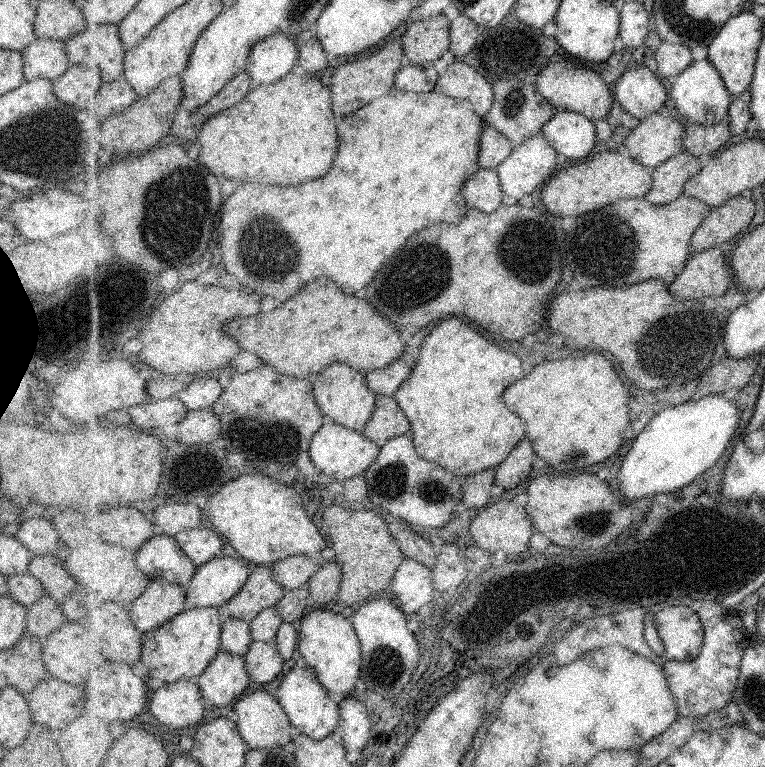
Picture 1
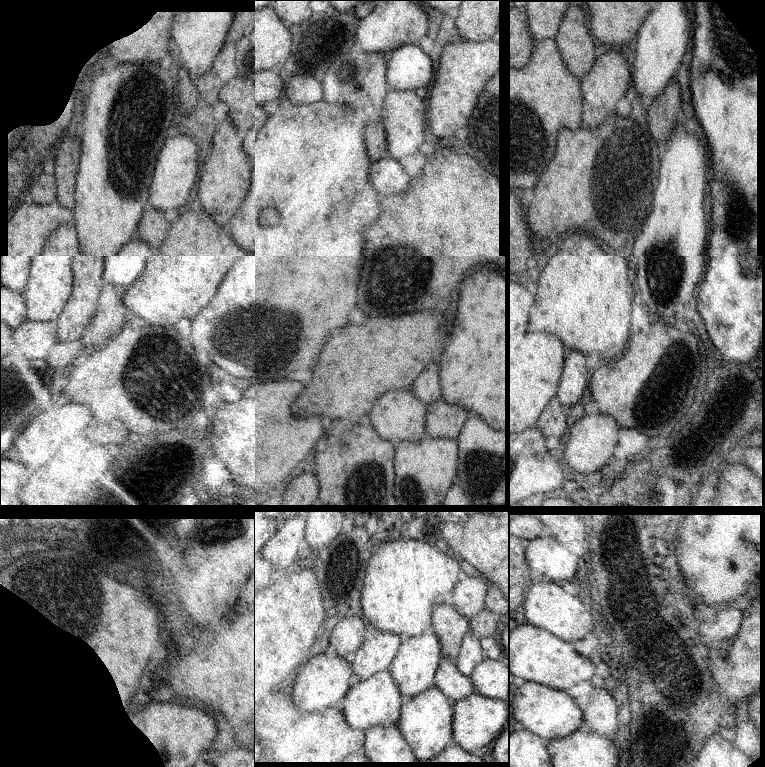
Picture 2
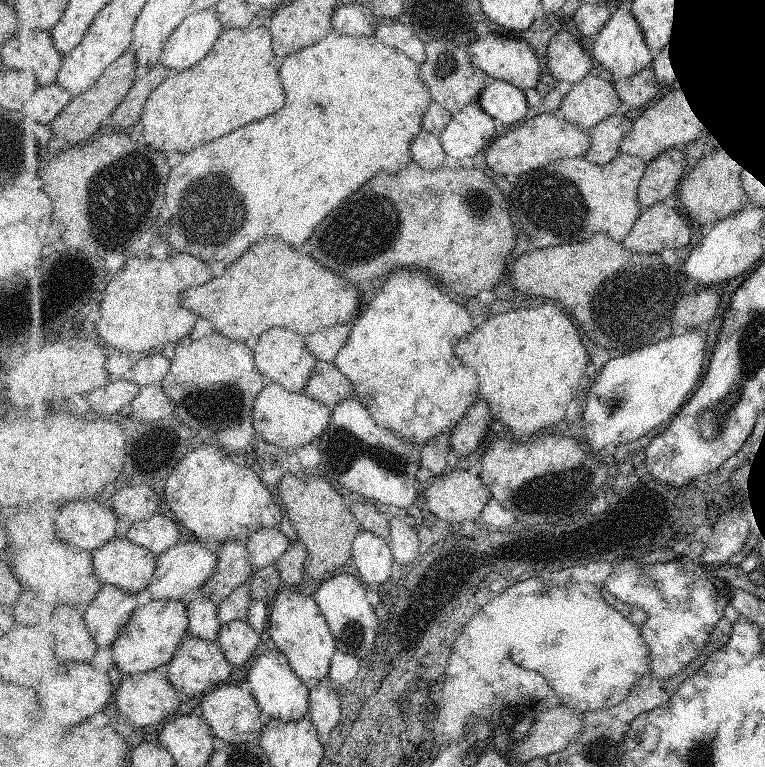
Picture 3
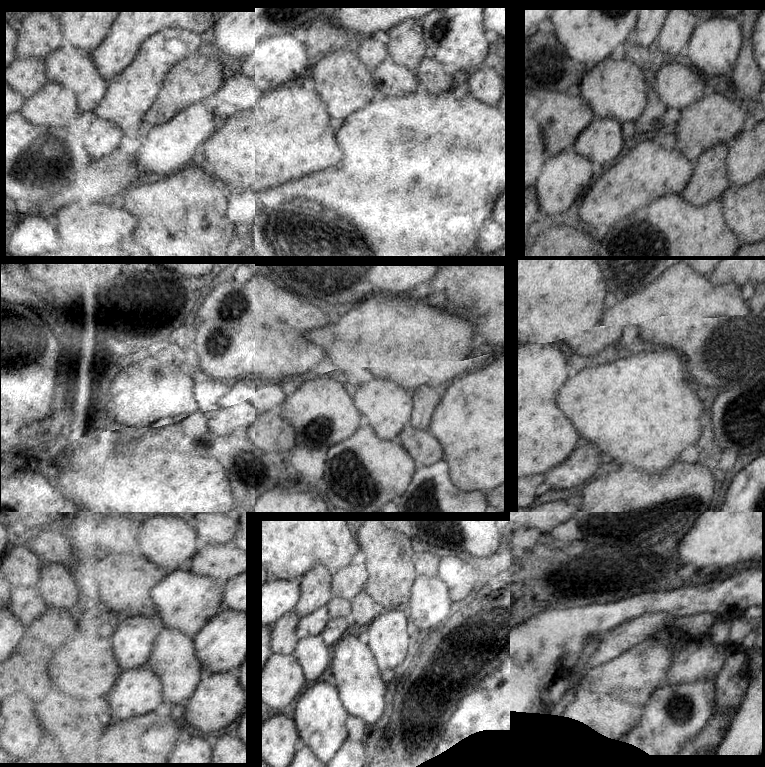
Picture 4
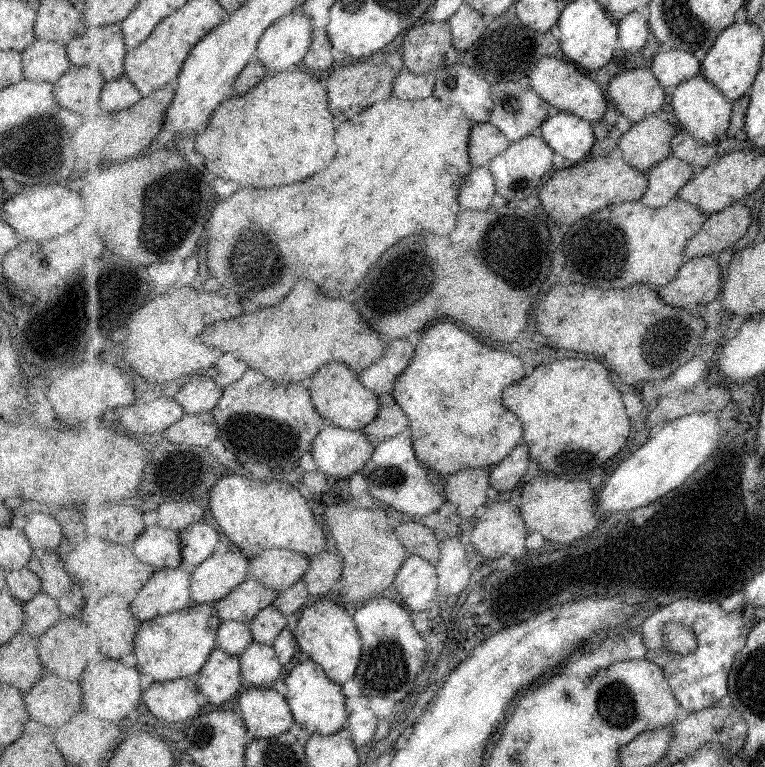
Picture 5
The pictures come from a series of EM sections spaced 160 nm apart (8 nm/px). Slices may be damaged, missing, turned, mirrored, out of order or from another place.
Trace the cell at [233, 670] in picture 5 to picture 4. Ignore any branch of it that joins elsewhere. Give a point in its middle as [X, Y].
[282, 680]

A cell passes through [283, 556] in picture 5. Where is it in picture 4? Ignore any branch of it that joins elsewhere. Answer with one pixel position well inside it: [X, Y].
[348, 583]

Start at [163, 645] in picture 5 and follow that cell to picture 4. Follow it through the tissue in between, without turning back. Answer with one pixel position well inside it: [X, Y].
[225, 644]

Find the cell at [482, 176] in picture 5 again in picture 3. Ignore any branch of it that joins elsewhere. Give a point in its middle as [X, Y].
[429, 152]

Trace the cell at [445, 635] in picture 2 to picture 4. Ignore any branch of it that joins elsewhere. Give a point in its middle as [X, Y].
[316, 587]

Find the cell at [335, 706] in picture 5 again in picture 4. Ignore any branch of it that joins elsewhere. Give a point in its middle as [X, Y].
[321, 719]

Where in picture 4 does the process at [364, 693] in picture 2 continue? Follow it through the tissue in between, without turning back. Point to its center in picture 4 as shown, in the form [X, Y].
[190, 603]

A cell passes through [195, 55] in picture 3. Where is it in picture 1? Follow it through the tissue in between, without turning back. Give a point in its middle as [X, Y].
[270, 62]

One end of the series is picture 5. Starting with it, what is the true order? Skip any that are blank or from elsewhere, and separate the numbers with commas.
5, 1, 3, 2, 4

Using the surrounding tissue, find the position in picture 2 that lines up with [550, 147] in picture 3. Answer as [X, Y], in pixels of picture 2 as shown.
[466, 86]

